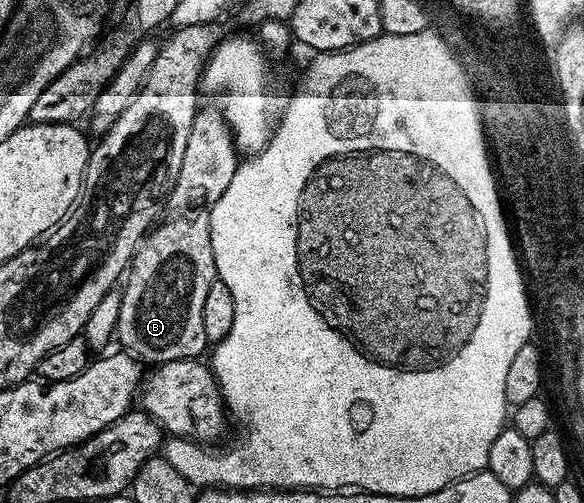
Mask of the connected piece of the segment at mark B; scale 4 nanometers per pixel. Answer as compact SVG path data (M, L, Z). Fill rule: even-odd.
M193 209L168 218L172 219L166 220L165 223L157 222L145 235L143 243L136 248L126 272L116 322L115 338L118 343L120 339L119 346L129 355L135 355L148 365L159 365L179 359L195 359L203 356L204 347L209 346L206 328L202 326L202 309L206 306L206 293L210 293L210 285L218 276L214 249L210 241L208 211Z

